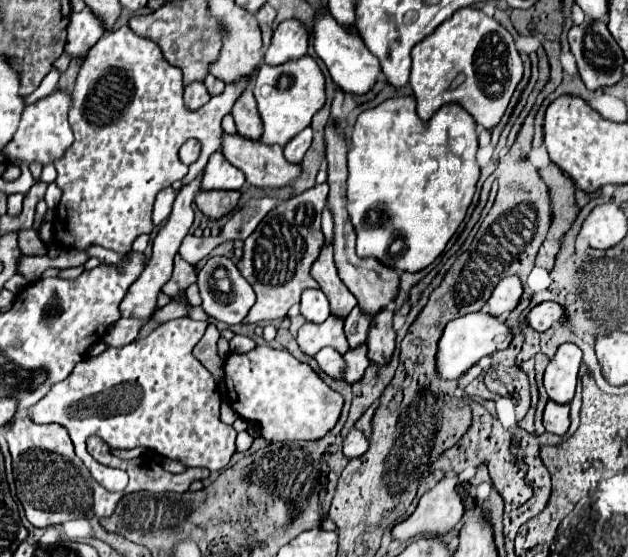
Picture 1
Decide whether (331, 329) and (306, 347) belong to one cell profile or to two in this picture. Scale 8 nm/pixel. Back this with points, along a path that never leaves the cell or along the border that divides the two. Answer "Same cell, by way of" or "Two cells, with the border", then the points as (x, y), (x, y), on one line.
Same cell, by way of (320, 341)

